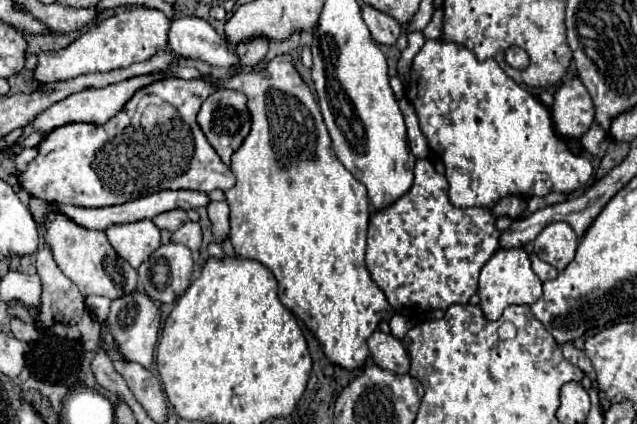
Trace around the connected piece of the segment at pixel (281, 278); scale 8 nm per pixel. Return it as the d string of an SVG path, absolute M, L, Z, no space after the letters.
M276 56L268 66L230 80L210 80L216 82L218 88L242 90L248 96L248 110L252 114L252 130L232 156L236 186L226 192L226 202L230 204L230 242L236 254L260 262L274 274L280 302L318 338L322 352L332 364L346 370L362 368L370 358L368 338L378 330L382 320L390 322L394 316L392 306L376 282L372 282L364 262L370 220L366 186L336 158L320 108L310 88L294 70L290 56Z

